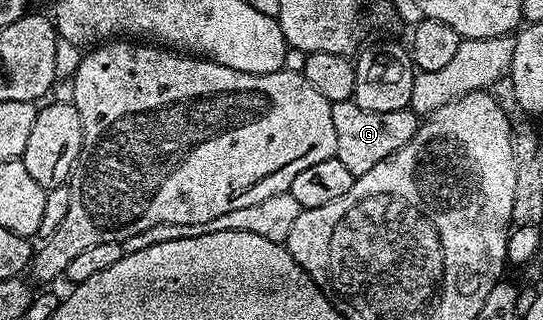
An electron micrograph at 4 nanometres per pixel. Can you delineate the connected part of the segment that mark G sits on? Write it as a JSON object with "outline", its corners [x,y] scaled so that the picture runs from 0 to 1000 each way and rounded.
{"outline":[[[645,309],[611,319],[610,384],[617,384],[619,491],[656,559],[676,547],[676,534],[683,534],[691,509],[705,509],[713,484],[727,484],[735,459],[750,459],[750,447],[757,447],[764,422],[772,366],[755,338],[735,347],[669,347],[669,334]]]}

